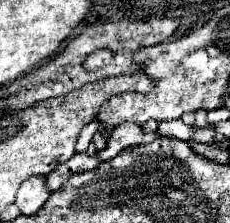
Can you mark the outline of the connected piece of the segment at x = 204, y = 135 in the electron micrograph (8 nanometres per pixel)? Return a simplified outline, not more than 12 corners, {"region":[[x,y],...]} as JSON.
{"region":[[194,127],[190,139],[200,143],[212,143],[214,131]]}

